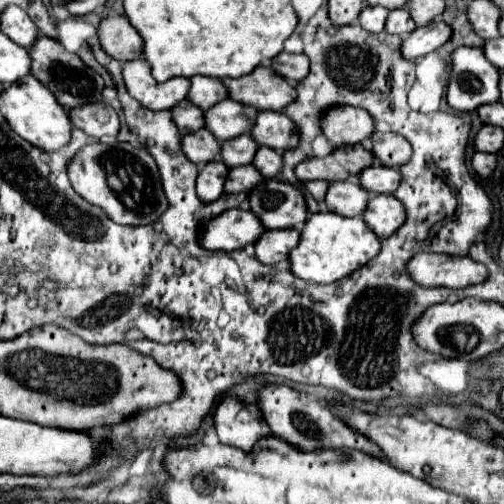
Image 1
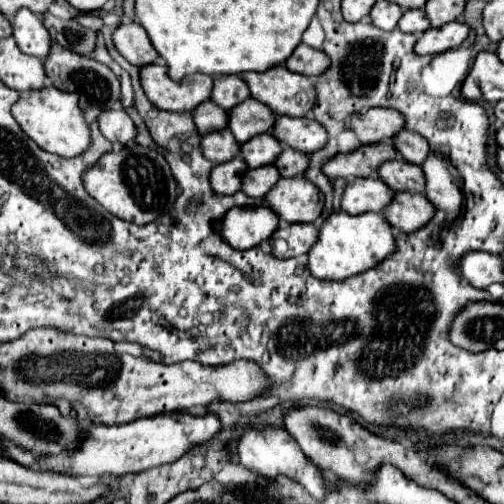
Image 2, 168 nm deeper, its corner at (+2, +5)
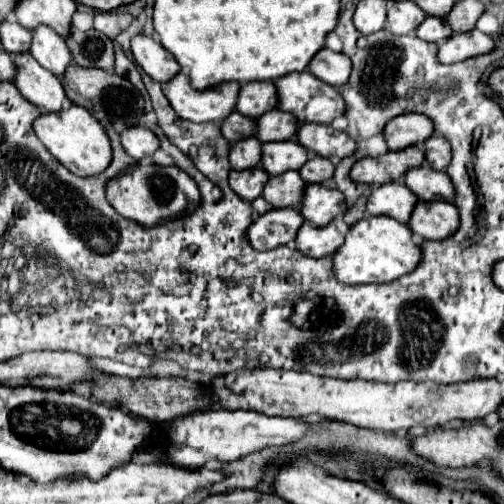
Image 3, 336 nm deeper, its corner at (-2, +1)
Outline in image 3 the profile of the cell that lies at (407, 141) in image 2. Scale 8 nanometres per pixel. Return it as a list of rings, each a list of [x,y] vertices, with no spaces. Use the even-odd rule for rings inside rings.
[[[432,136],[424,142],[424,152],[426,152],[426,160],[432,164],[434,170],[444,170],[448,166],[448,162],[452,160],[452,148],[448,146],[448,142],[440,136]]]

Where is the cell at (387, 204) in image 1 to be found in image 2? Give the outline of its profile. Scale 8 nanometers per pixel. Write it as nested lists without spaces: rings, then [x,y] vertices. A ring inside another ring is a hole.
[[[398,192],[394,194],[394,202],[388,206],[384,216],[394,230],[414,232],[434,216],[434,208],[424,194]]]

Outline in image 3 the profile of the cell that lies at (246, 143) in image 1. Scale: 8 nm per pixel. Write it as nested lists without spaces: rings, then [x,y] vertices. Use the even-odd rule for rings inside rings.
[[[294,140],[262,144],[262,166],[270,176],[284,174],[288,170],[300,170],[308,162],[310,152]]]

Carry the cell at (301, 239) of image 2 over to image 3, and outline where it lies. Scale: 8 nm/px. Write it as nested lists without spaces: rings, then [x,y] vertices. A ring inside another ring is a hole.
[[[308,222],[298,232],[298,248],[312,258],[324,258],[330,256],[340,242],[344,242],[344,236],[336,230],[334,224],[328,224],[324,228],[312,228]]]

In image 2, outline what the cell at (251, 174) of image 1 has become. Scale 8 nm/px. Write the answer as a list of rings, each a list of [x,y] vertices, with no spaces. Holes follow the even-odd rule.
[[[260,166],[260,168],[248,168],[242,174],[242,192],[254,198],[264,198],[264,194],[276,184],[280,178],[278,170],[274,166]]]

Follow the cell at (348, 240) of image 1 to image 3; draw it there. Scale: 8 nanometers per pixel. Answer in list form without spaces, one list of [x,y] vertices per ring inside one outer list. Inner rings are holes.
[[[368,216],[350,228],[332,262],[336,278],[344,284],[388,284],[416,270],[420,258],[422,248],[414,242],[412,230],[406,224],[388,216]]]

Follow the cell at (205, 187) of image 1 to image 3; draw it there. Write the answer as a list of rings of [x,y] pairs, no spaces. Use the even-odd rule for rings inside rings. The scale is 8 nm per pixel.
[[[256,166],[256,168],[248,168],[248,170],[232,170],[230,172],[230,186],[232,190],[242,198],[242,200],[256,200],[258,196],[262,196],[262,190],[264,190],[264,182],[268,182],[270,174],[262,168],[262,166]]]

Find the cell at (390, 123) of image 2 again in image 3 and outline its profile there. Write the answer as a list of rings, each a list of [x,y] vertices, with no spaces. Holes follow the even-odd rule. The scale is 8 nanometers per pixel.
[[[400,114],[386,124],[384,136],[390,144],[390,150],[404,150],[426,142],[434,134],[434,124],[424,114]]]

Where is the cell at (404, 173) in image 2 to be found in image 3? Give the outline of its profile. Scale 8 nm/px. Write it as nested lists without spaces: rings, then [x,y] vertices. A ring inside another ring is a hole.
[[[420,166],[420,168],[408,170],[408,174],[404,176],[404,182],[408,188],[416,192],[420,200],[454,202],[454,186],[452,186],[452,180],[446,176],[446,172]]]

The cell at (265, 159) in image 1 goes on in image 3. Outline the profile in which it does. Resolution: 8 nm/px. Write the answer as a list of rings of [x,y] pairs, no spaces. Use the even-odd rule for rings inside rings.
[[[312,156],[304,168],[300,170],[300,176],[306,180],[306,182],[328,182],[332,176],[334,176],[334,170],[336,166],[326,160],[326,158],[320,158],[320,156]]]

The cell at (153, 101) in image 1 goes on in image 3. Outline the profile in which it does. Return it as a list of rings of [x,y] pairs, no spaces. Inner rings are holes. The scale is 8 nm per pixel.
[[[184,72],[162,84],[162,88],[176,114],[190,122],[222,122],[236,110],[240,92],[238,82],[224,82],[212,90],[192,90]]]

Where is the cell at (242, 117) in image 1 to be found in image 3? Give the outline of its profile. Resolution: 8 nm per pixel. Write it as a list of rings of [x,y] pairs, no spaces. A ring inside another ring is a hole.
[[[270,110],[258,118],[256,138],[260,142],[274,142],[274,140],[290,140],[298,130],[298,120],[282,110]]]

